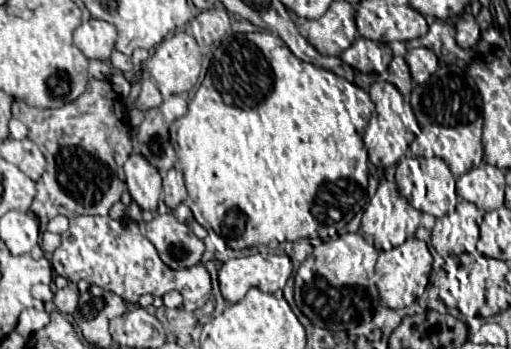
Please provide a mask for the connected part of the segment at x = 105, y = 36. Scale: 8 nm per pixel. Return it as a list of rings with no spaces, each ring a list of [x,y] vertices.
[[[91,18],[89,22],[81,24],[73,32],[73,42],[75,46],[87,56],[87,58],[97,58],[97,60],[109,60],[117,40],[117,30],[113,24],[105,20]]]

